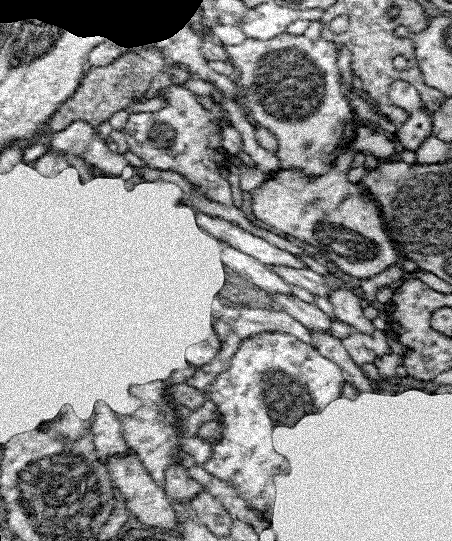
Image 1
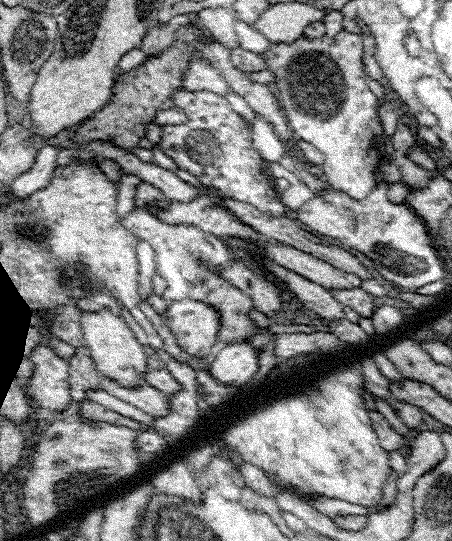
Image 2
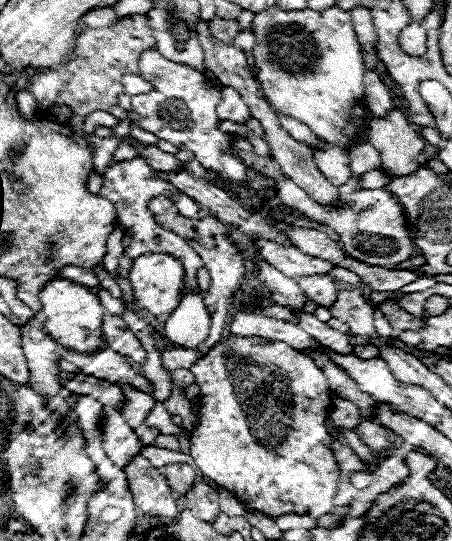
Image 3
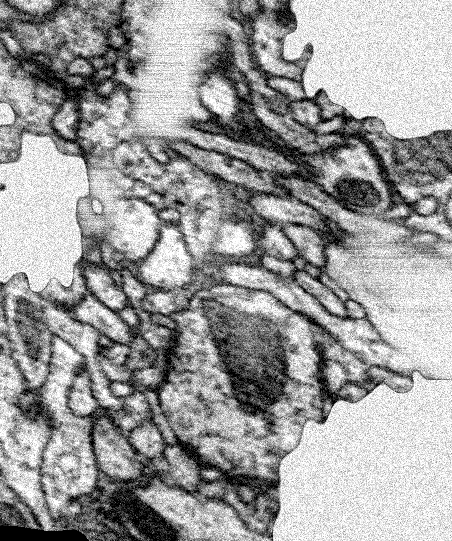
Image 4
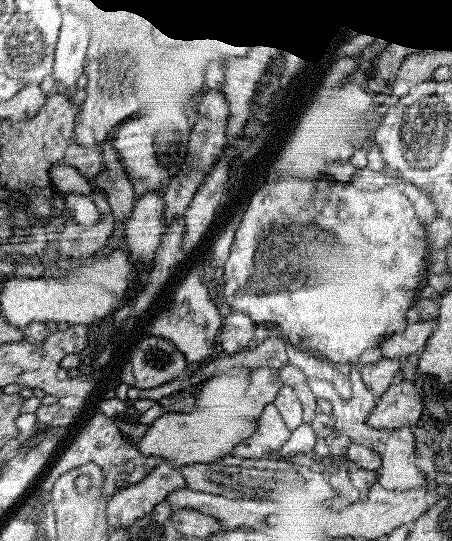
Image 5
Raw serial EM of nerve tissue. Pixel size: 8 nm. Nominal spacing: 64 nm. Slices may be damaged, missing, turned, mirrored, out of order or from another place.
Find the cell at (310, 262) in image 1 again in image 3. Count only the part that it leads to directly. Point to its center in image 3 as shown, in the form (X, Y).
(340, 273)

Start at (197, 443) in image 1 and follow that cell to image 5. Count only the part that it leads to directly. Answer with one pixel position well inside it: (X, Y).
(287, 402)

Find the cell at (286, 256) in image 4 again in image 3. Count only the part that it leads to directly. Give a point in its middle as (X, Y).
(287, 293)

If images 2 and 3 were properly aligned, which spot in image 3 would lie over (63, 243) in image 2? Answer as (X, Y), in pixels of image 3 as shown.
(45, 219)

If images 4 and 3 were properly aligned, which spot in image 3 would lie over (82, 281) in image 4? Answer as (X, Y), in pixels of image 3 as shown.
(109, 341)

